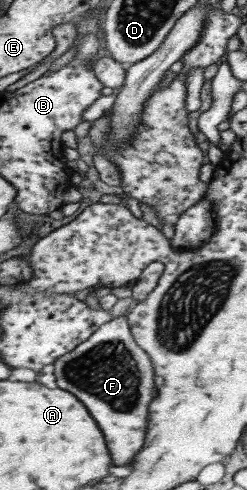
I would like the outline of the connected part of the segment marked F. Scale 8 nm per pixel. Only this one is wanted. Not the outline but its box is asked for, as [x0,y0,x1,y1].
[54,311,159,466]

